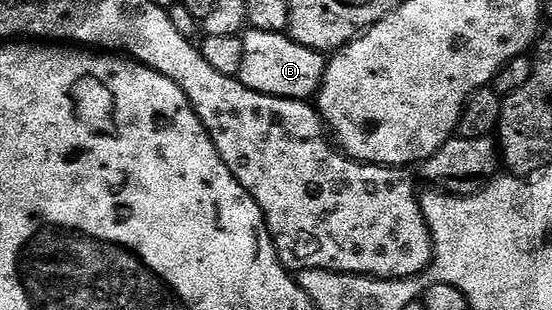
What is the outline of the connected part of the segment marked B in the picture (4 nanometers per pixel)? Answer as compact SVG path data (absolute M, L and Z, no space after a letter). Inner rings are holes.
M246 29L243 34L243 68L239 80L247 88L260 94L270 94L276 98L300 98L309 100L320 91L321 82L327 77L327 58L320 50L312 50L295 39L288 33L276 34L262 30Z

